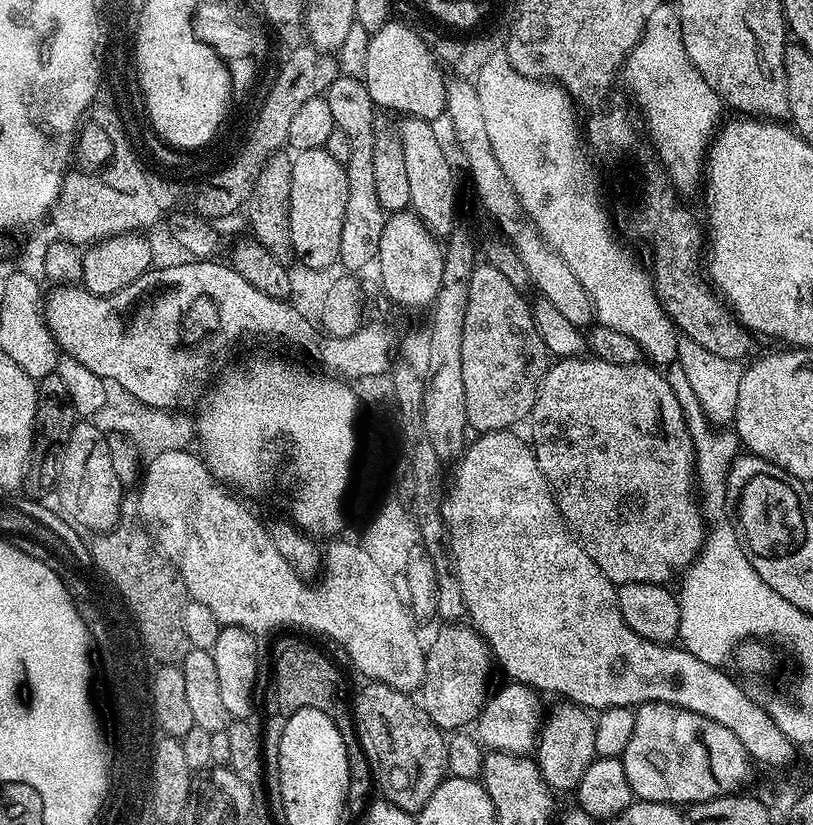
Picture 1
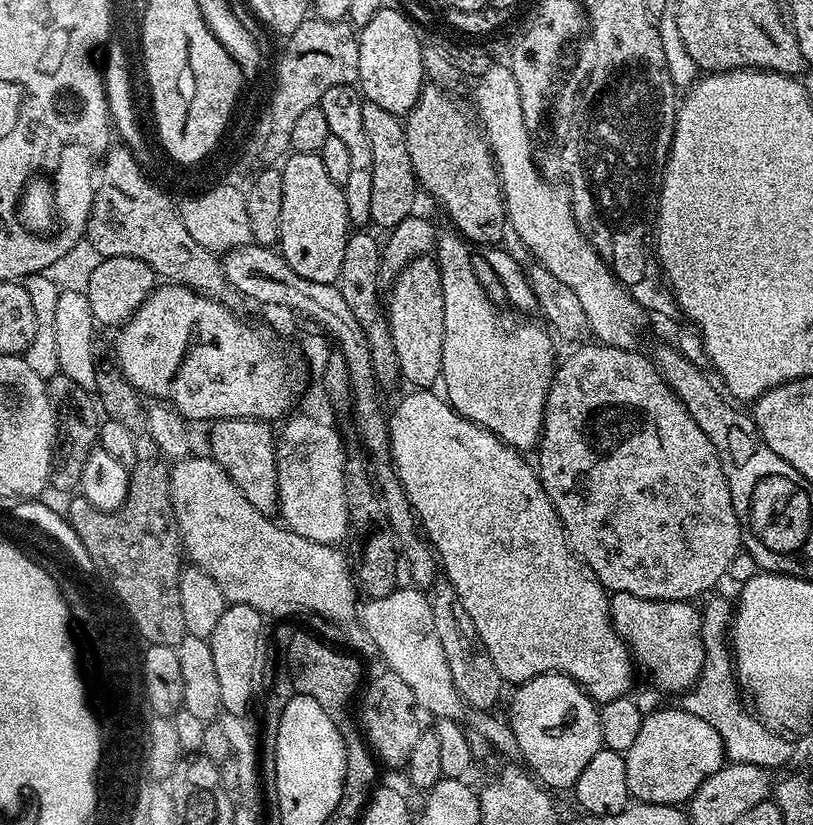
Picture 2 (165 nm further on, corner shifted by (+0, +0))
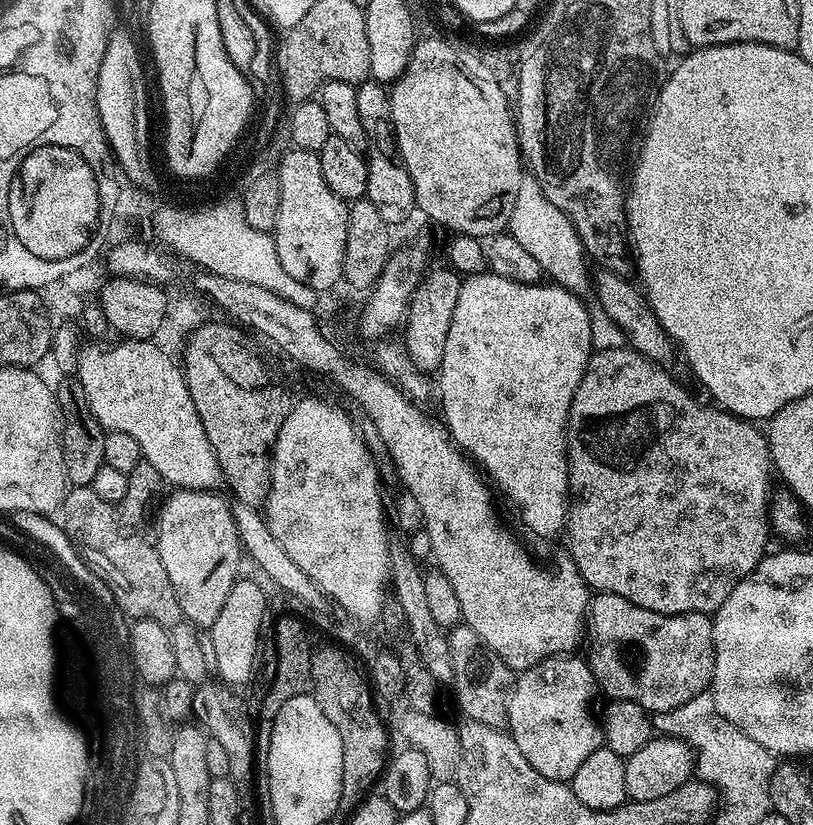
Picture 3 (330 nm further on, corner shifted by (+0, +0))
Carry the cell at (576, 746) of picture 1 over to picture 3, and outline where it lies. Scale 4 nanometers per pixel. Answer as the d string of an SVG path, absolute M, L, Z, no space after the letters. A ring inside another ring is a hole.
M583 655L551 656L515 677L508 703L507 731L526 762L542 778L571 782L582 762L602 746L602 728L592 717L592 699L598 696L596 676Z

